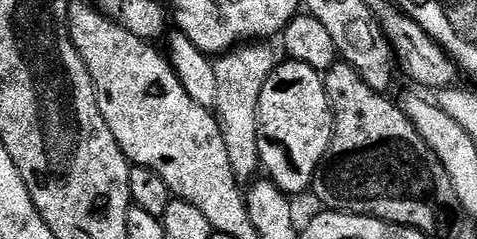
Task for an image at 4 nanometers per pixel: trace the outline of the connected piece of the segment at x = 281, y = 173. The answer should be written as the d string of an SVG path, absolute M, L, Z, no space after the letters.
M281 61L264 84L258 107L258 145L262 168L268 170L269 179L289 196L308 190L324 154L331 149L333 135L334 112L323 75L304 63Z

